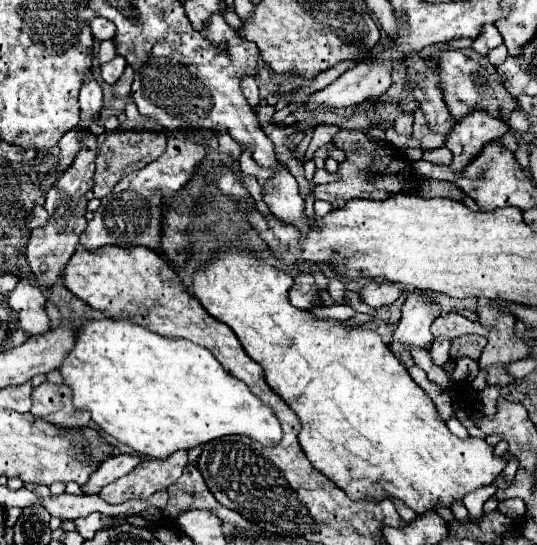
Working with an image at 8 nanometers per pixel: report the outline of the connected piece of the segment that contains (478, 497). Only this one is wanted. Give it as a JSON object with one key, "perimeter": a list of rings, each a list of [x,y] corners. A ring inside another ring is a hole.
{"perimeter":[[[490,484],[490,486],[482,486],[482,488],[478,488],[478,490],[472,490],[472,492],[468,492],[468,494],[464,496],[464,504],[466,504],[466,508],[468,508],[468,512],[470,512],[470,518],[472,518],[474,522],[478,522],[478,520],[482,518],[482,504],[484,504],[494,492],[496,492],[496,488]]]}

